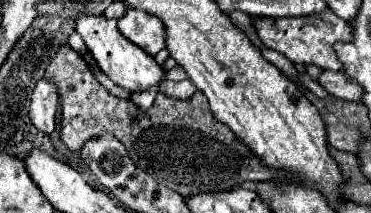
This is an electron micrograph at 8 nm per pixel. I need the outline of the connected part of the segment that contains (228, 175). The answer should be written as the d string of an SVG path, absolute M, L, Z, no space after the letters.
M70 45L60 47L60 51L54 55L54 61L50 61L50 65L46 67L46 77L52 79L60 89L60 99L62 99L60 137L70 151L80 151L84 141L100 137L104 133L112 133L114 137L118 137L120 143L124 143L126 151L132 155L136 165L140 165L140 169L154 173L156 181L160 181L162 185L166 185L172 191L180 193L182 197L190 197L190 195L198 195L198 193L224 193L228 189L242 185L244 181L258 183L258 181L268 181L268 177L274 179L274 177L282 175L282 171L272 171L272 169L264 167L260 163L260 159L254 157L254 153L238 141L238 137L228 129L228 125L216 121L216 117L210 111L208 99L200 91L196 91L186 101L172 99L172 97L166 97L164 93L158 93L150 111L140 111L132 101L124 101L124 99L110 95L96 81L88 63L82 59L82 55L76 53Z

